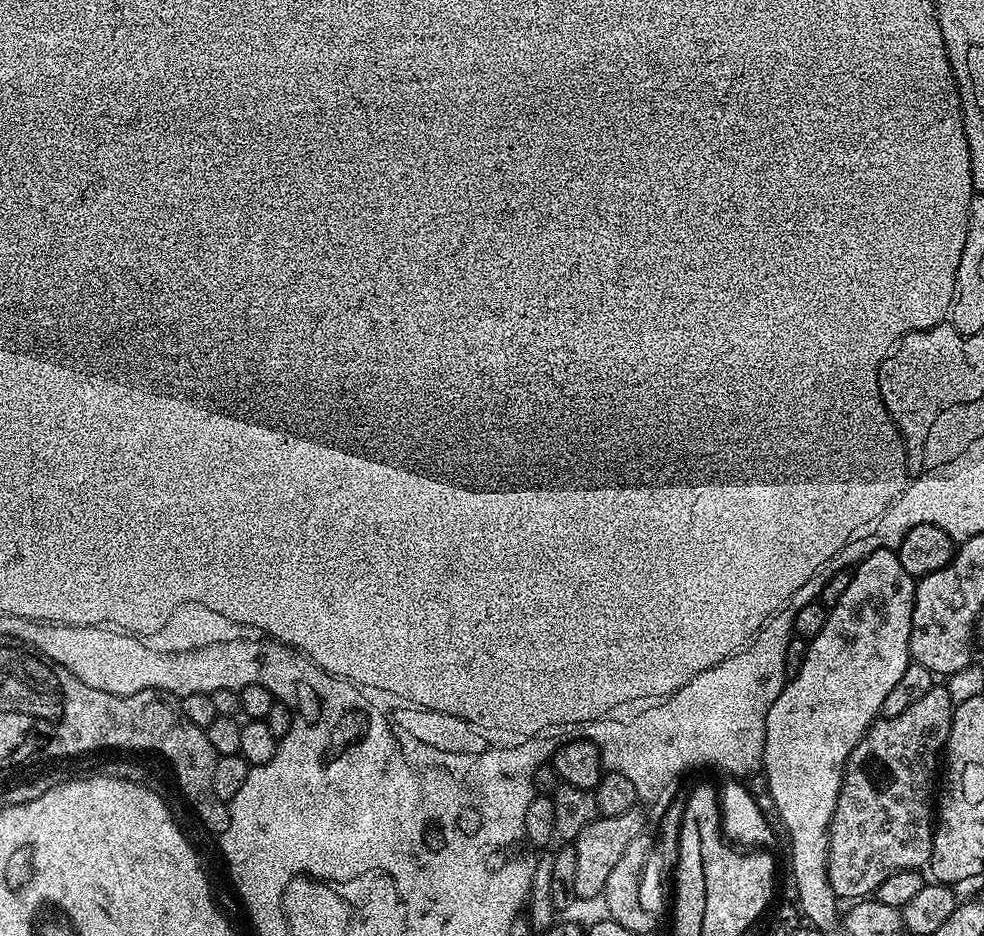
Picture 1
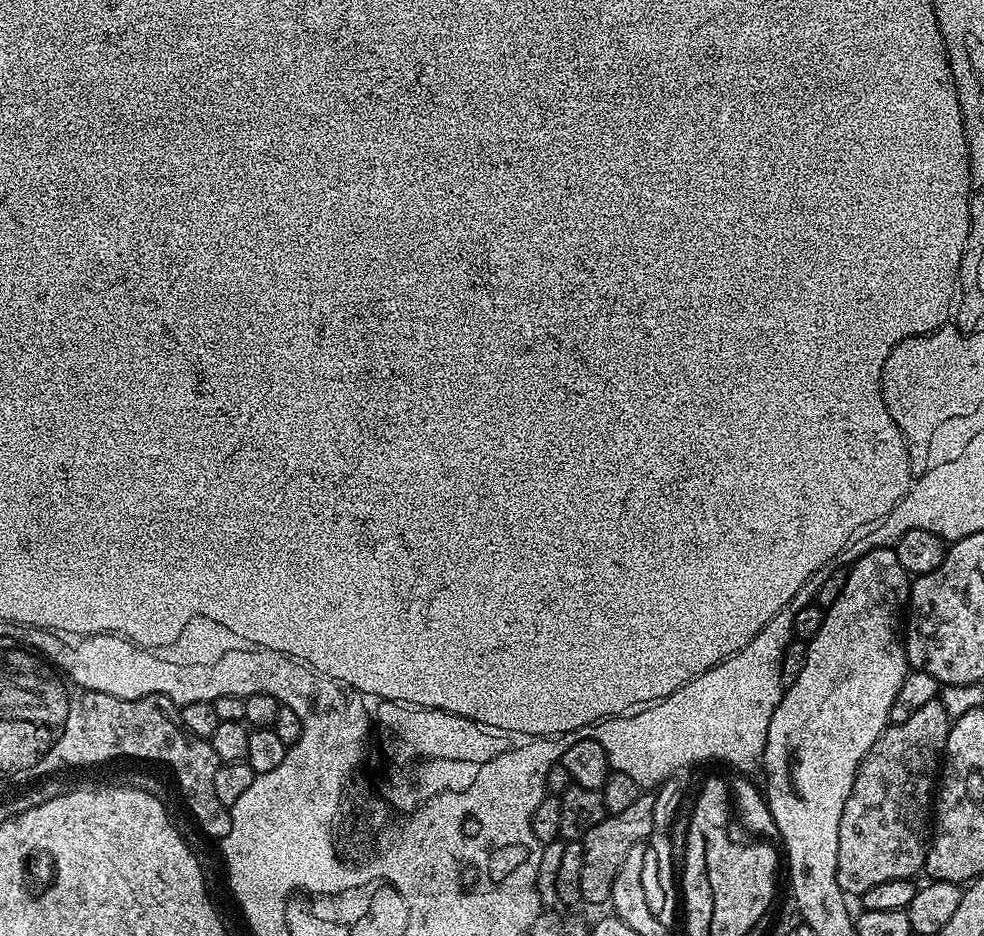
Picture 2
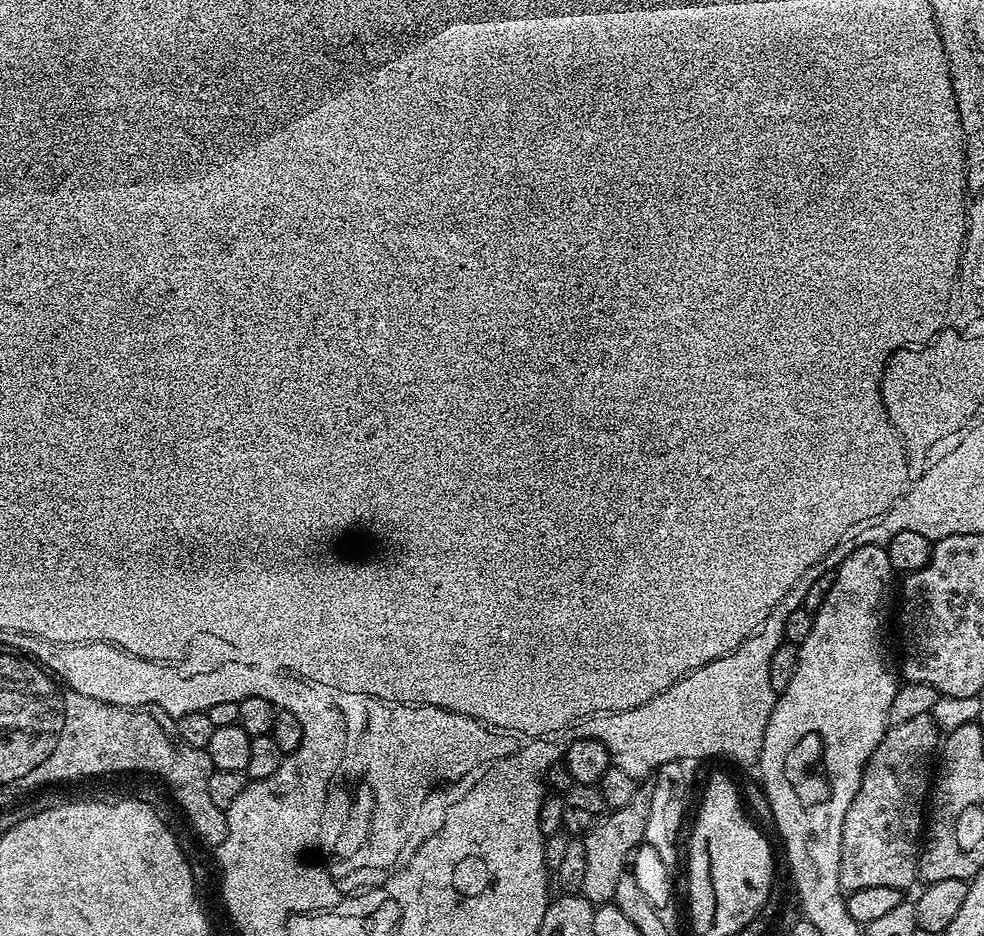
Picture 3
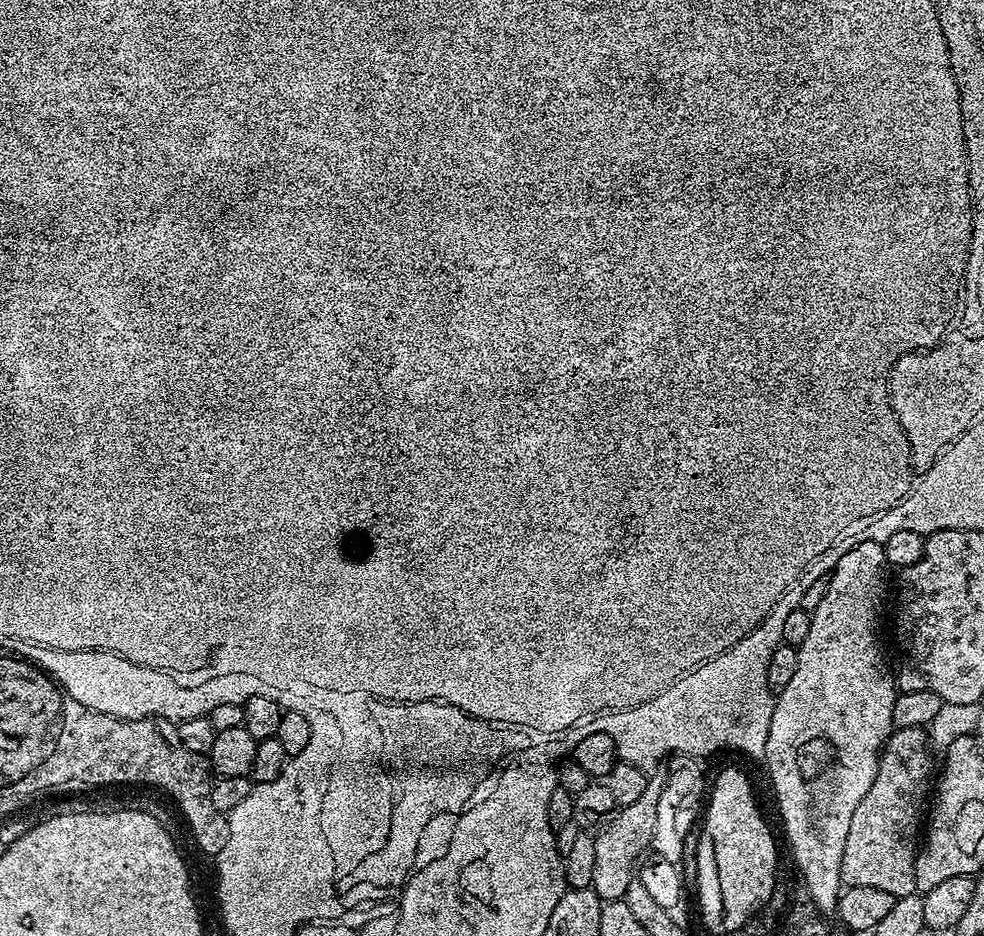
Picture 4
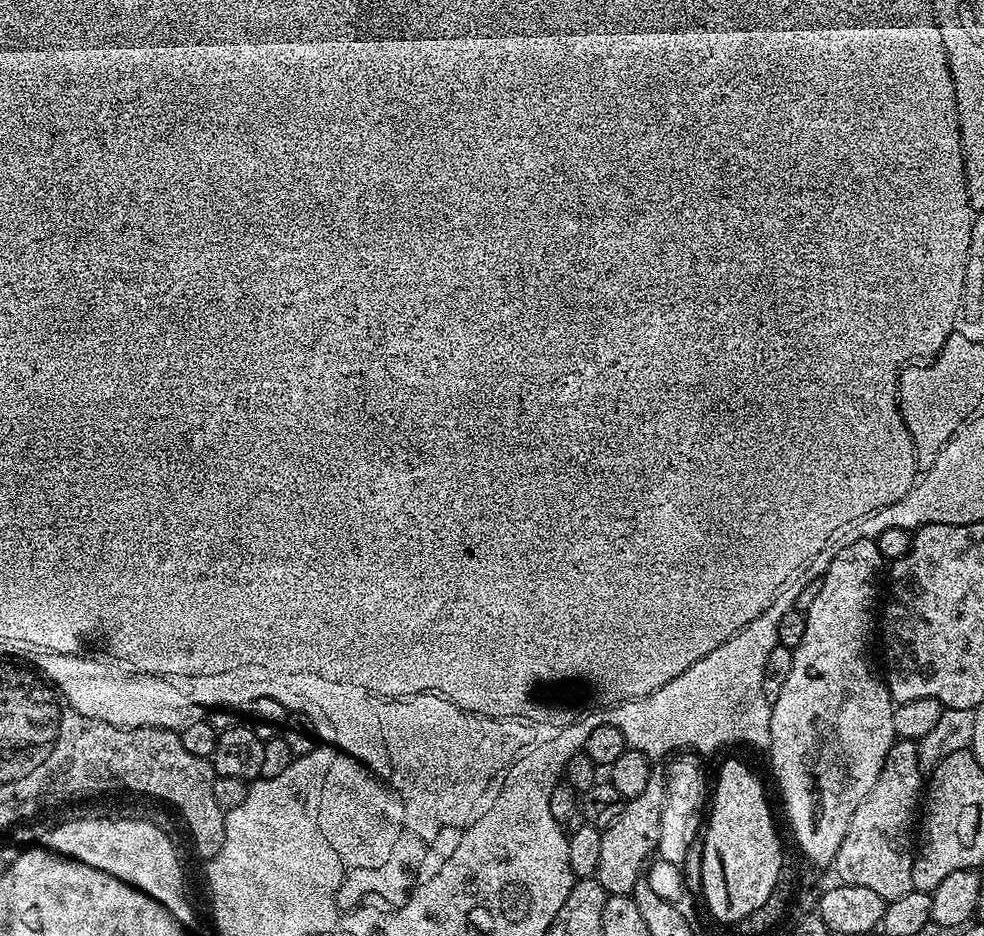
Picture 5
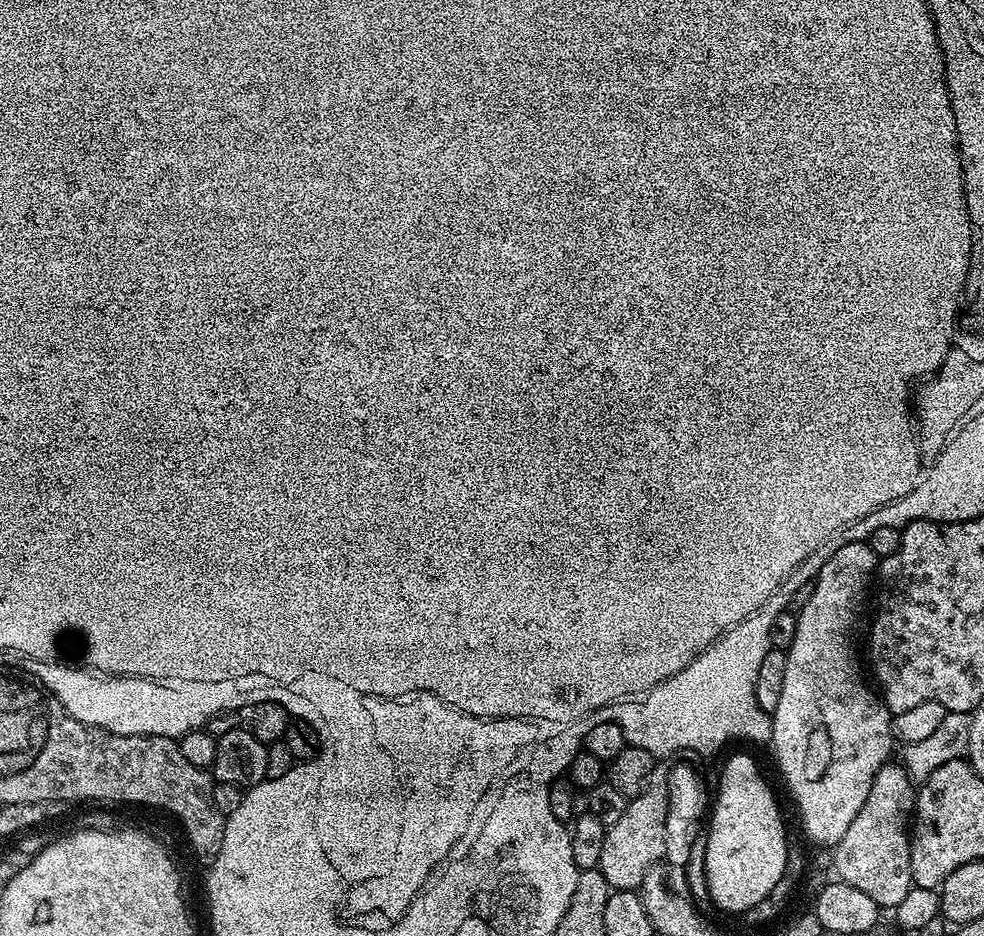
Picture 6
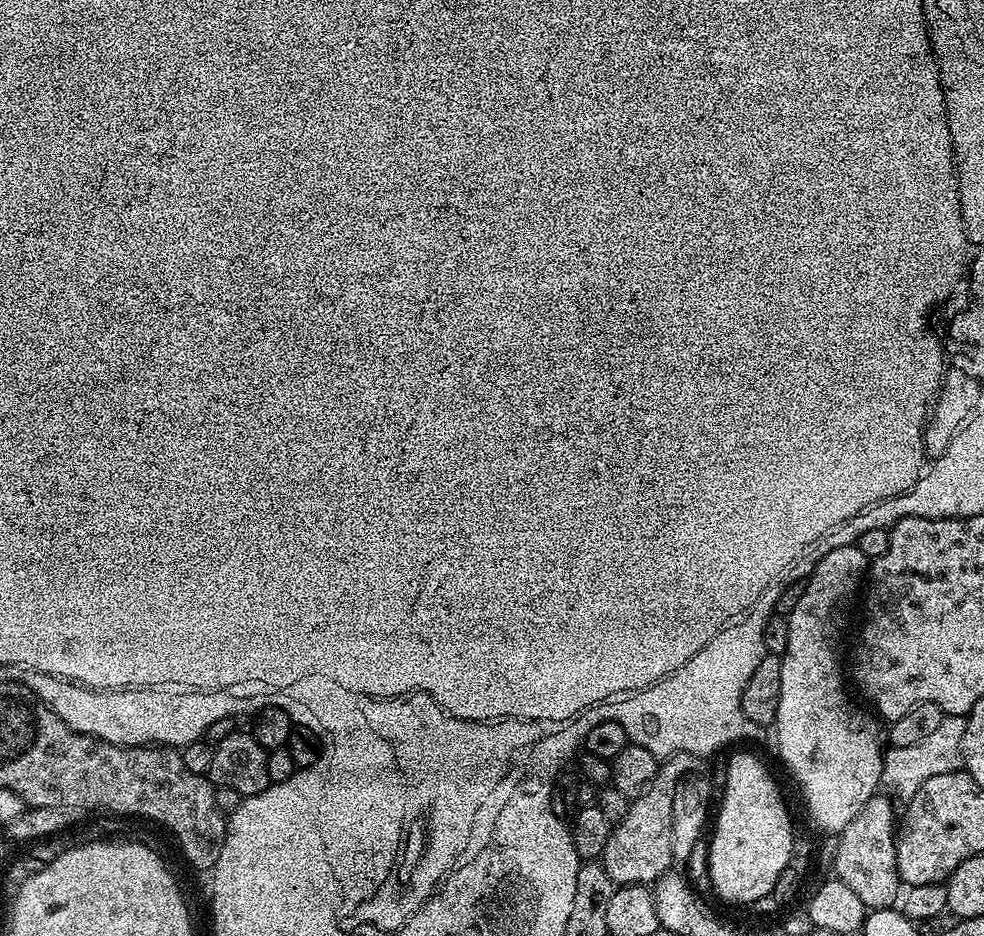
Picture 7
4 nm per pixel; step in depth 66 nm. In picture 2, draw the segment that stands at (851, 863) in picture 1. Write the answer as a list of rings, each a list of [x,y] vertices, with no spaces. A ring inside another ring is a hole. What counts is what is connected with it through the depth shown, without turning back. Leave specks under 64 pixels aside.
[[[939,699],[926,702],[922,710],[910,714],[906,722],[889,724],[864,755],[856,771],[854,786],[842,810],[838,830],[838,886],[852,898],[859,898],[870,886],[891,880],[910,880],[919,873],[928,856],[930,843],[930,809],[934,804],[934,789],[938,784],[938,769],[942,764],[944,743],[948,737],[950,718]]]

